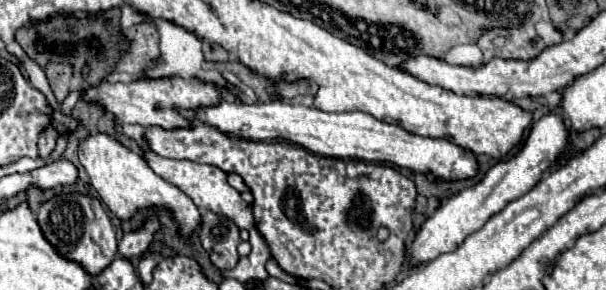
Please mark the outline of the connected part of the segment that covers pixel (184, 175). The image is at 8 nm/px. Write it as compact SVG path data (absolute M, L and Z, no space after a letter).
M145 145L145 159L149 163L149 167L159 175L163 177L165 181L173 183L175 187L179 187L187 197L191 197L191 201L199 207L199 209L207 209L207 211L213 211L217 215L223 215L223 217L229 217L239 229L251 229L255 227L255 219L253 219L253 213L251 213L251 205L245 203L239 195L239 191L235 191L229 183L227 183L227 173L221 171L219 167L213 167L213 165L199 165L195 161L173 161L173 159L163 159L155 153L151 153Z

